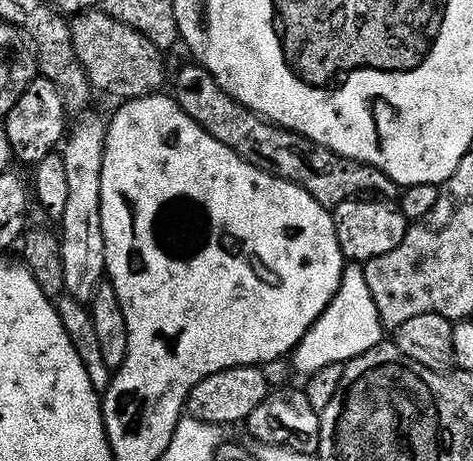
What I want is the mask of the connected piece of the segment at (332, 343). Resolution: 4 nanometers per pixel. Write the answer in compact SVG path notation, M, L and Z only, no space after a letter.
M347 265L342 275L342 287L332 304L318 317L316 324L302 338L302 343L292 351L292 366L303 376L320 372L320 368L328 368L328 364L345 364L359 358L364 352L383 345L384 327L382 317L376 308L376 300L372 300L372 292L368 288L366 271L361 265Z

